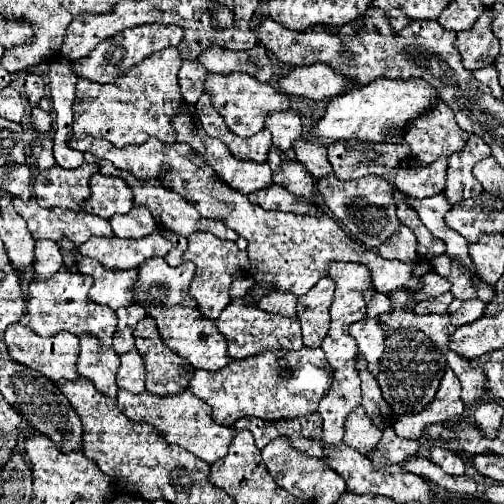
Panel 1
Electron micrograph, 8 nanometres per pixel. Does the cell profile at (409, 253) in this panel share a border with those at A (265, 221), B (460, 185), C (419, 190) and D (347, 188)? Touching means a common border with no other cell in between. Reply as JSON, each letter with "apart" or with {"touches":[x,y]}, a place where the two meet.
{"A":{"touches":[393,259]},"B":"apart","C":"apart","D":{"touches":[389,237]}}

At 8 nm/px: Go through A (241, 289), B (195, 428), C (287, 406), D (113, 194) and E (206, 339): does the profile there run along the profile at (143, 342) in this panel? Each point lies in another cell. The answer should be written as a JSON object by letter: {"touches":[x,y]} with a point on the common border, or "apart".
{"A":"apart","B":{"touches":[164,395]},"C":{"touches":[190,378]},"D":"apart","E":{"touches":[169,345]}}

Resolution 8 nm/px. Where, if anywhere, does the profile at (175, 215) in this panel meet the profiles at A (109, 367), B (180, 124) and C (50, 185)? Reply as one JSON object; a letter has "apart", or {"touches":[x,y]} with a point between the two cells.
{"A":"apart","B":"apart","C":{"touches":[93,163]}}

